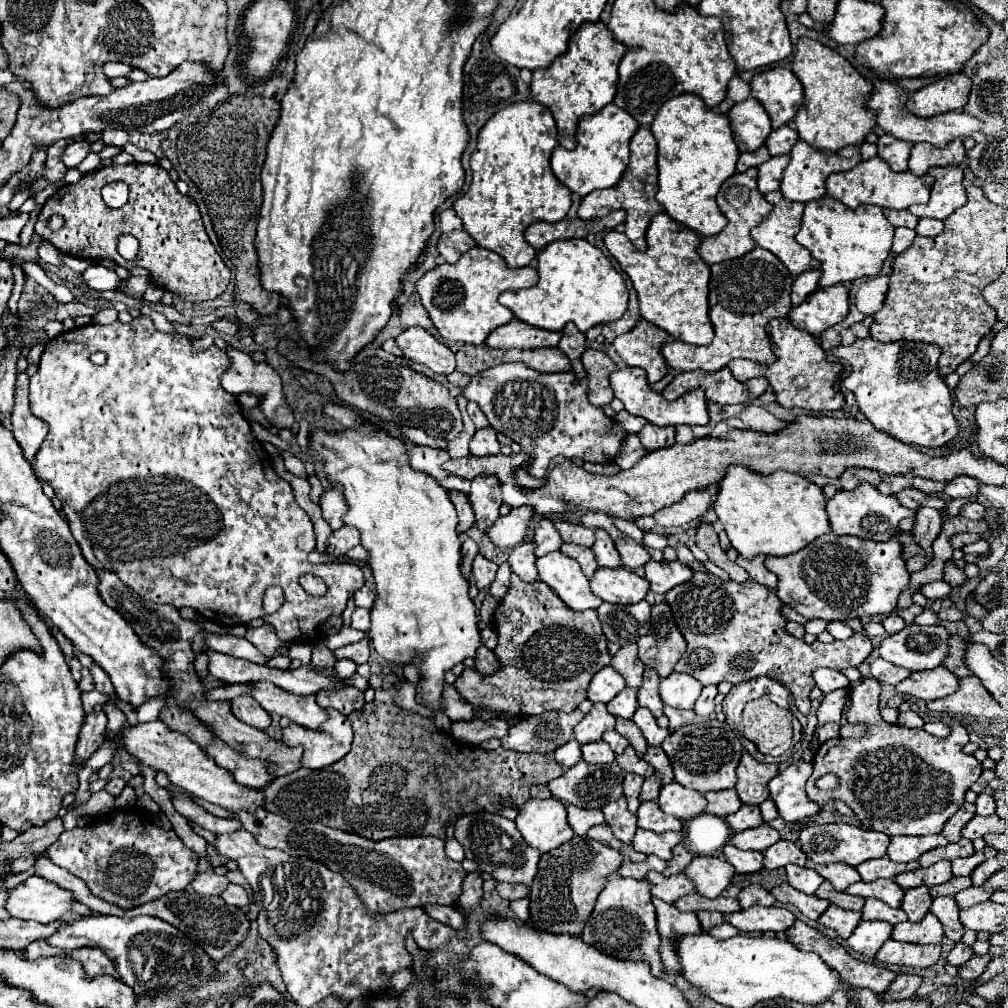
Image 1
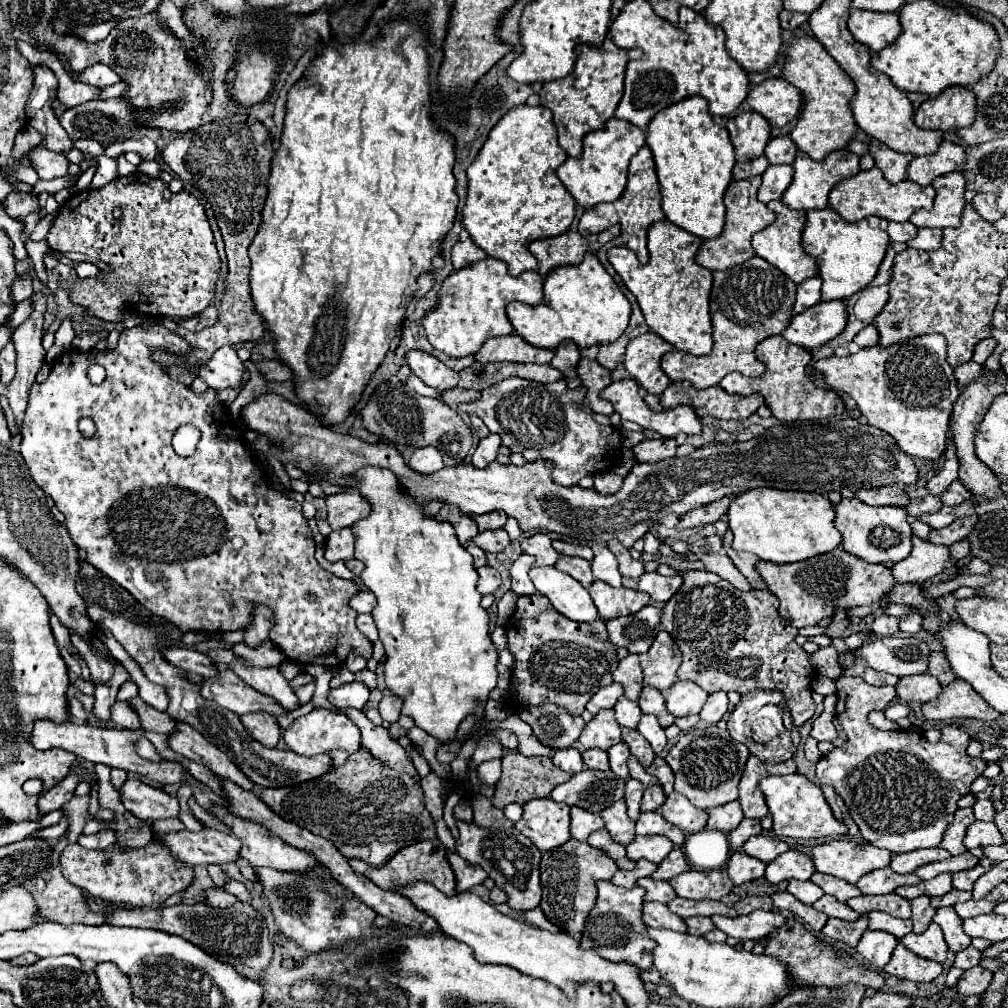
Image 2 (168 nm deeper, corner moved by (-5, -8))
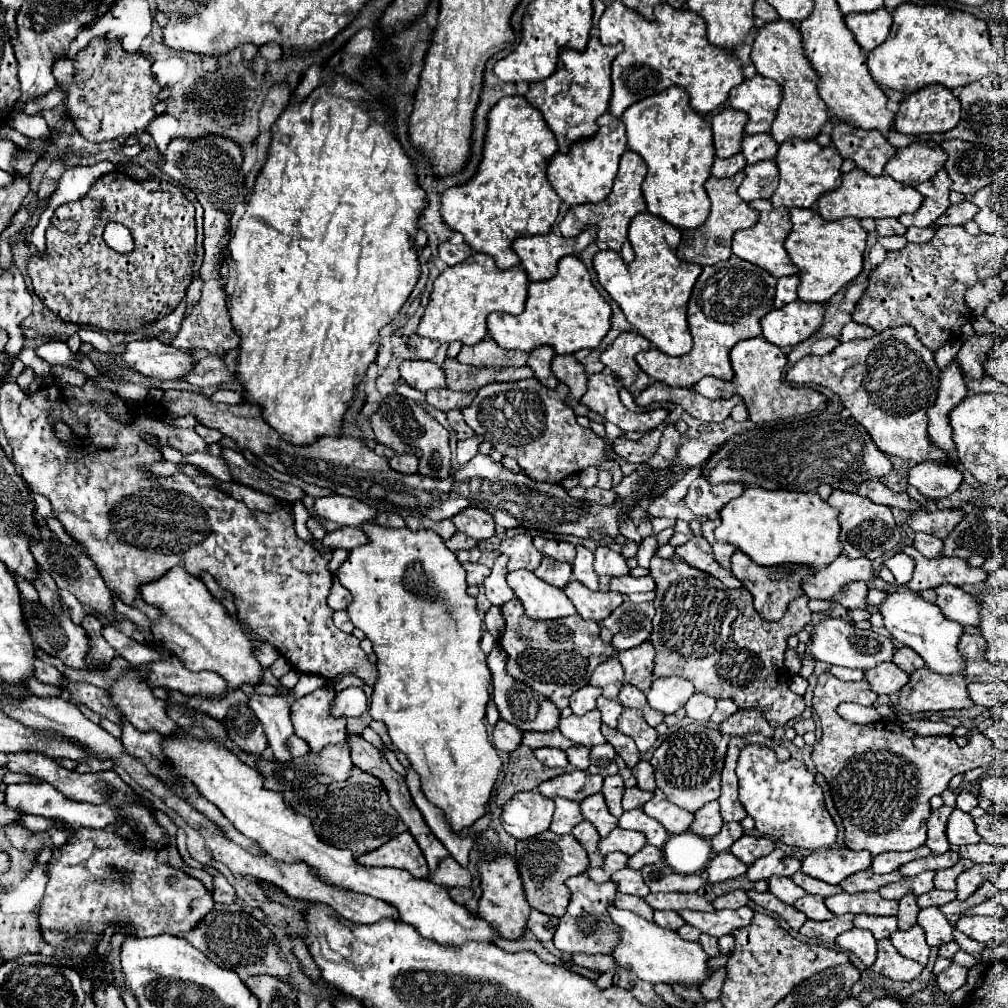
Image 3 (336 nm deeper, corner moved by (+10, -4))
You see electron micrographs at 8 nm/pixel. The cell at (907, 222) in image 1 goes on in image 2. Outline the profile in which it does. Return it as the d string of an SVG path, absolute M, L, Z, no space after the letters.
M889 223L887 227L887 233L889 233L889 239L891 241L911 241L917 237L917 227L913 223Z

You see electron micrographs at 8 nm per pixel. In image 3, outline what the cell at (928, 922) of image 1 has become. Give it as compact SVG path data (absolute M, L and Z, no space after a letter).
M914 925L908 931L900 931L900 929L894 931L890 935L890 941L898 949L900 955L904 955L908 959L914 959L914 961L918 961L922 965L928 963L930 947L928 947L928 943L924 939L924 931L922 931L920 925Z

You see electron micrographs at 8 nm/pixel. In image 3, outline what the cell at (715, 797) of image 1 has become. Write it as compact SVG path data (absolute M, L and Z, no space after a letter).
M712 801L712 803L706 803L702 809L698 809L696 813L696 819L690 827L692 833L696 835L702 835L702 837L714 837L716 833L720 833L720 827L722 827L722 815L720 815L720 805L718 801Z

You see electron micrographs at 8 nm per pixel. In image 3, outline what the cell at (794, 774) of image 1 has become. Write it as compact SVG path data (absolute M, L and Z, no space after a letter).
M746 745L740 753L736 775L740 785L740 803L754 819L756 829L762 835L768 835L792 847L806 849L834 845L834 819L826 811L820 785L814 781L814 775L806 769L802 761L788 759L780 763L770 749L760 745Z

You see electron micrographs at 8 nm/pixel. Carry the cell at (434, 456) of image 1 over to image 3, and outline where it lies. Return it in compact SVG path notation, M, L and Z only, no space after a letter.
M404 453L404 455L394 455L390 459L390 467L400 471L400 473L416 473L418 471L418 457L414 453Z

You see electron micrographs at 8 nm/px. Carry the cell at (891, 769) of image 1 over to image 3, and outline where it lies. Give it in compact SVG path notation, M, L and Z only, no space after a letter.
M822 673L818 677L818 685L814 689L814 711L820 717L822 725L822 739L814 745L812 761L822 773L830 785L834 805L842 817L844 829L846 829L846 847L854 851L870 851L874 855L886 853L886 851L912 851L926 841L926 821L930 817L930 799L934 795L940 795L950 779L958 773L966 773L974 767L1000 767L1002 765L1002 751L994 749L992 741L984 733L976 733L968 739L966 747L958 747L954 737L912 737L908 739L902 733L902 727L892 721L880 721L872 725L854 725L844 721L838 715L838 705L844 701L860 703L860 705L872 705L878 699L878 695L870 689L868 681L862 679L858 683L840 681L832 673Z

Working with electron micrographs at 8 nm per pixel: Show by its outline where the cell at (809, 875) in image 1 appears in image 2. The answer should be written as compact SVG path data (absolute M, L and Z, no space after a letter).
M791 879L789 885L787 885L787 891L793 897L797 897L801 903L805 903L805 905L813 905L819 897L823 897L823 889L821 887L815 887L811 881Z

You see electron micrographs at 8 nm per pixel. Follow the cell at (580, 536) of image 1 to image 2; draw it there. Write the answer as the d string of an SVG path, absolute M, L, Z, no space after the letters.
M553 541L553 549L559 551L561 555L571 555L571 557L581 557L591 561L593 551L585 545L573 545L573 543L565 543L565 541Z

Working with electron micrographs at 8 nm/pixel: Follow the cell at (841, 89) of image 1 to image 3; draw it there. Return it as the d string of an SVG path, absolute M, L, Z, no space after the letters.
M782 19L766 23L758 31L758 37L754 39L752 63L760 75L768 79L776 79L776 83L784 89L784 97L770 131L774 141L784 143L792 137L816 139L822 131L822 125L828 121L828 107L818 95L818 81L816 81L818 73L804 55L800 31L790 21L782 21Z

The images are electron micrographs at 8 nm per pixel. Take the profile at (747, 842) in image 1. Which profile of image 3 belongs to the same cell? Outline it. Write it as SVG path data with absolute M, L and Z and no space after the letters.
M742 835L742 837L730 847L730 851L732 851L738 859L746 861L746 865L752 865L756 859L772 853L774 849L776 849L776 845L774 845L774 841L772 841L770 837L758 837L758 835Z

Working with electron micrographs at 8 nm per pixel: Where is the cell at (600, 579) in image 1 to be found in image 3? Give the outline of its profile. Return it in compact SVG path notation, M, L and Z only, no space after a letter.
M580 581L568 583L564 593L574 603L578 615L584 617L584 619L592 619L592 621L602 621L604 617L608 617L624 601L622 593L590 591Z

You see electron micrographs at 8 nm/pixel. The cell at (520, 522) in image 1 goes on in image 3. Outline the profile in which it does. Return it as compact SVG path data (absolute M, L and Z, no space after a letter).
M456 533L452 539L446 541L446 547L450 551L460 551L460 549L474 549L478 545L478 541L474 541L472 537L464 535L464 533Z

